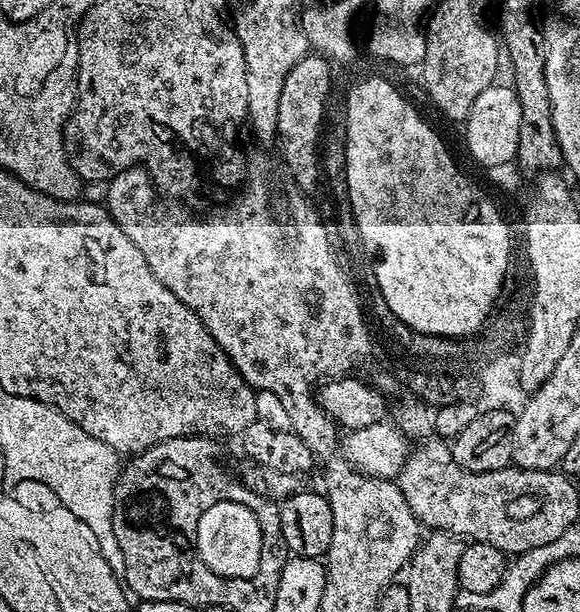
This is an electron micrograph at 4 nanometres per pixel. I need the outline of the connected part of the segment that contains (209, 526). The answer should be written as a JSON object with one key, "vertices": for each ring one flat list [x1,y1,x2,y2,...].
{"vertices":[[219,504,211,508,199,528,199,542,201,552,207,560,209,570,219,578,219,572,225,576,231,576,233,582,255,582,255,578,261,572,263,560,265,560,265,526,263,520,259,520,259,514,255,518,241,506,235,504]]}

